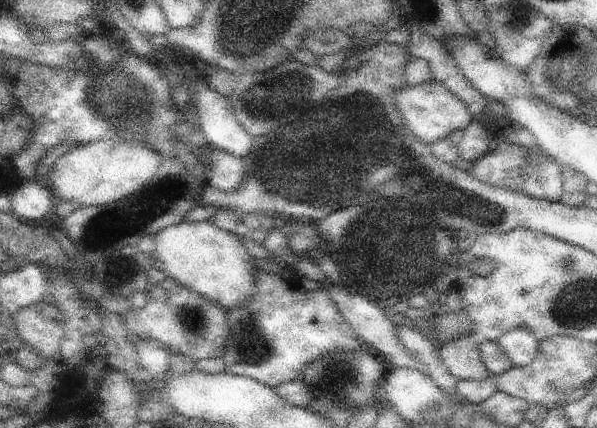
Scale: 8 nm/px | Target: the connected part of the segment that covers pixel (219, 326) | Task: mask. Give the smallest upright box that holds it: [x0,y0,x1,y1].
[121,276,228,362]

